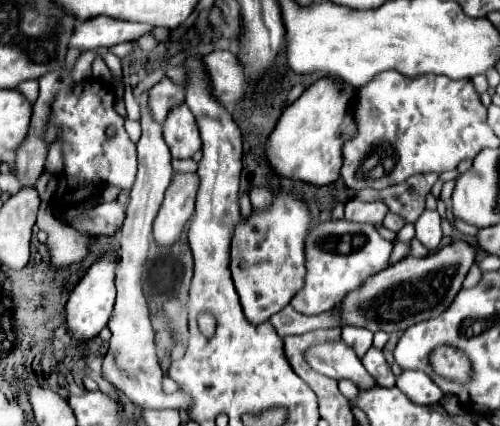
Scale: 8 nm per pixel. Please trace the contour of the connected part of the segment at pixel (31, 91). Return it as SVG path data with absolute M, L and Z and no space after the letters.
M24 81L24 85L18 85L16 89L20 89L20 93L28 97L28 101L36 101L38 97L38 81Z

